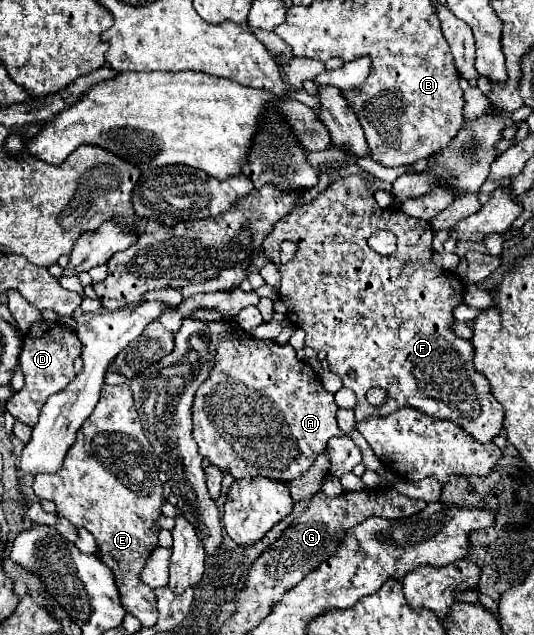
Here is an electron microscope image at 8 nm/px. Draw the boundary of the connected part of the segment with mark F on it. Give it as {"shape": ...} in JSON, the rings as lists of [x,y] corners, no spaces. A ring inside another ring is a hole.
{"shape":[[[348,176],[348,178],[342,178],[342,180],[338,180],[338,182],[332,182],[332,184],[330,184],[324,192],[320,192],[310,204],[296,208],[294,212],[290,212],[288,216],[284,216],[282,220],[276,222],[276,226],[272,228],[272,232],[268,234],[268,238],[262,242],[266,254],[272,258],[272,262],[274,262],[274,264],[280,262],[280,244],[282,244],[284,240],[292,240],[292,242],[298,246],[294,258],[292,258],[288,264],[280,264],[282,284],[280,284],[280,288],[278,288],[278,294],[280,294],[280,300],[288,306],[286,316],[288,316],[288,320],[290,320],[292,324],[294,324],[294,316],[296,316],[296,326],[306,332],[304,344],[306,344],[308,348],[312,348],[314,352],[324,352],[324,350],[326,350],[326,360],[328,360],[328,364],[330,364],[330,370],[342,378],[342,382],[344,382],[346,388],[354,390],[354,394],[356,394],[356,406],[354,406],[356,422],[362,422],[364,418],[370,418],[370,416],[384,416],[384,414],[390,414],[390,412],[394,412],[394,410],[398,410],[398,408],[410,406],[410,408],[416,408],[416,410],[420,410],[420,412],[424,412],[424,414],[428,414],[428,416],[434,416],[434,418],[448,418],[448,420],[460,424],[464,430],[468,430],[468,434],[472,434],[476,440],[480,440],[480,442],[490,442],[490,440],[494,440],[494,438],[502,432],[504,408],[502,408],[502,404],[492,396],[490,384],[488,384],[486,376],[482,376],[482,374],[476,372],[476,368],[474,368],[474,362],[472,362],[472,358],[474,358],[474,346],[472,346],[472,342],[470,342],[470,340],[462,340],[462,338],[458,338],[458,336],[452,332],[452,324],[454,324],[452,312],[454,312],[456,306],[464,304],[464,290],[466,290],[466,286],[464,286],[462,278],[458,278],[456,272],[448,272],[448,270],[444,270],[444,268],[440,268],[440,266],[436,266],[436,264],[432,262],[434,250],[432,250],[432,226],[430,226],[430,222],[426,222],[426,220],[416,220],[416,218],[412,218],[412,216],[408,216],[408,214],[404,214],[404,212],[400,212],[400,210],[396,210],[396,208],[380,208],[380,206],[376,204],[376,200],[374,200],[374,192],[376,192],[376,188],[370,186],[362,176]],[[376,230],[390,230],[390,232],[394,232],[394,234],[398,236],[398,250],[396,250],[394,254],[382,256],[382,254],[376,254],[374,250],[370,250],[370,246],[366,244],[366,240],[368,240],[368,236],[370,236],[372,232],[376,232]],[[370,388],[382,388],[382,390],[386,390],[386,402],[380,404],[380,406],[370,406],[368,400],[366,400],[366,392],[368,392]]]}

